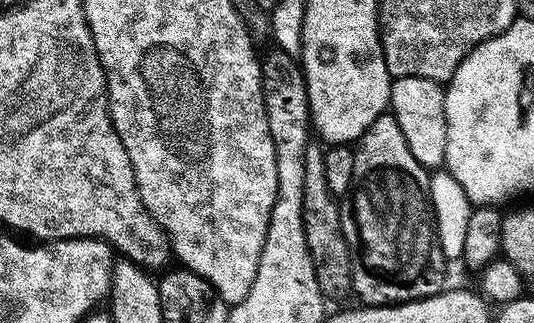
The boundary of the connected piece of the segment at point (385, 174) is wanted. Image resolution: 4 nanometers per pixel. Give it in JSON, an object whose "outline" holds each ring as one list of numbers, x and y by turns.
{"outline":[[392,114,375,118,375,122,367,126,361,139,356,141,353,157,353,180,339,204,343,238,351,258,352,295,357,295,361,299,358,301,365,306,406,304,408,300,438,295,446,287,447,261,439,246,437,223,433,221,430,173,419,162,415,162,415,154,411,154,407,138,403,138,403,130,399,130,399,122,395,122]]}

